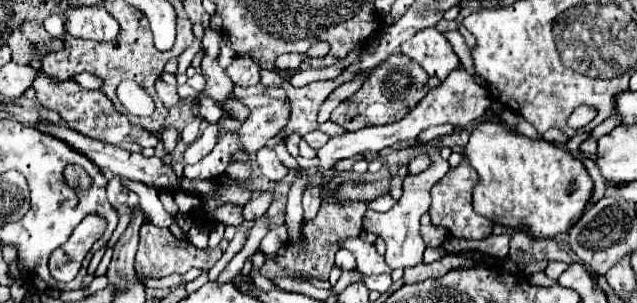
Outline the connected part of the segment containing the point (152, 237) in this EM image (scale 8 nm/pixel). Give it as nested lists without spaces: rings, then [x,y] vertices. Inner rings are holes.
[[[143,223],[139,251],[137,251],[137,257],[135,257],[135,271],[143,277],[165,277],[165,275],[171,275],[171,273],[187,273],[193,267],[209,271],[219,259],[221,259],[219,247],[201,251],[201,249],[193,247],[189,241],[175,239],[169,229],[159,229],[151,223]]]

